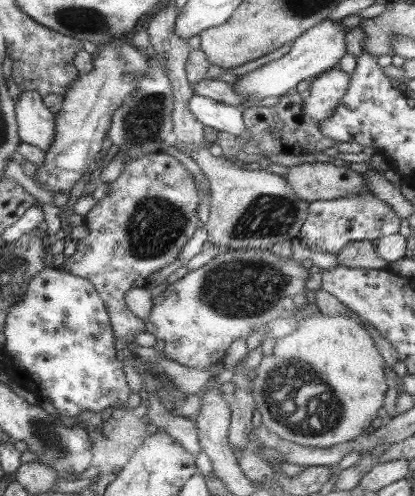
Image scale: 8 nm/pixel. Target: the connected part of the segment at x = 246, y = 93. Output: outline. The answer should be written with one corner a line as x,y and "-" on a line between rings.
327,17
324,21
308,29
308,31
305,31
300,37
297,37
292,42
290,51
284,53
278,60
269,62
262,66
262,68
257,68
247,74
240,75
237,84
235,86
232,85
233,90
237,94
240,94
246,101
249,101
250,104
256,104
256,101
265,97
276,97
286,93
292,93
300,81
306,81
306,79
310,79
310,77
315,78
321,73
339,67
340,59
342,59
342,56
346,53
346,43
344,42
346,33
347,31
343,28
340,20
333,20

